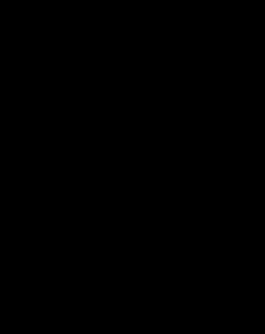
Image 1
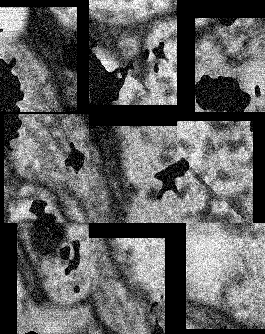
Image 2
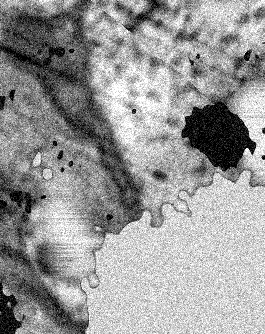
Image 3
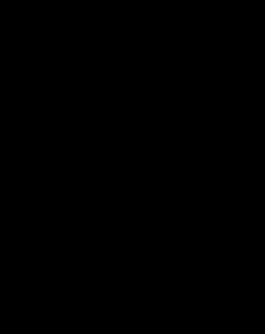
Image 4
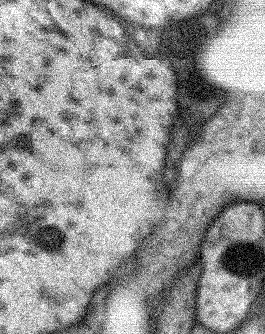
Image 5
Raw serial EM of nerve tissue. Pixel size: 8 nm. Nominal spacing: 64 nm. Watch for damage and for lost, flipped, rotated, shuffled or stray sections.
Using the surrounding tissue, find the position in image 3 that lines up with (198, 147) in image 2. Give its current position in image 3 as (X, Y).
(166, 97)

